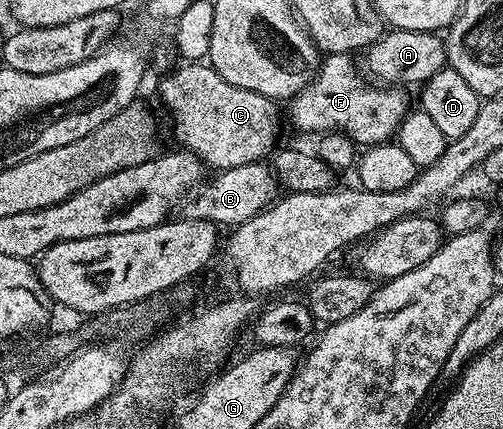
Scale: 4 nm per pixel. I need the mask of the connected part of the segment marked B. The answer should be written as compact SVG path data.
M257 162L246 166L234 166L215 173L216 176L205 179L187 197L182 208L182 216L185 220L209 220L217 226L235 226L245 224L250 218L254 218L260 211L277 199L278 181L275 172L267 163Z

